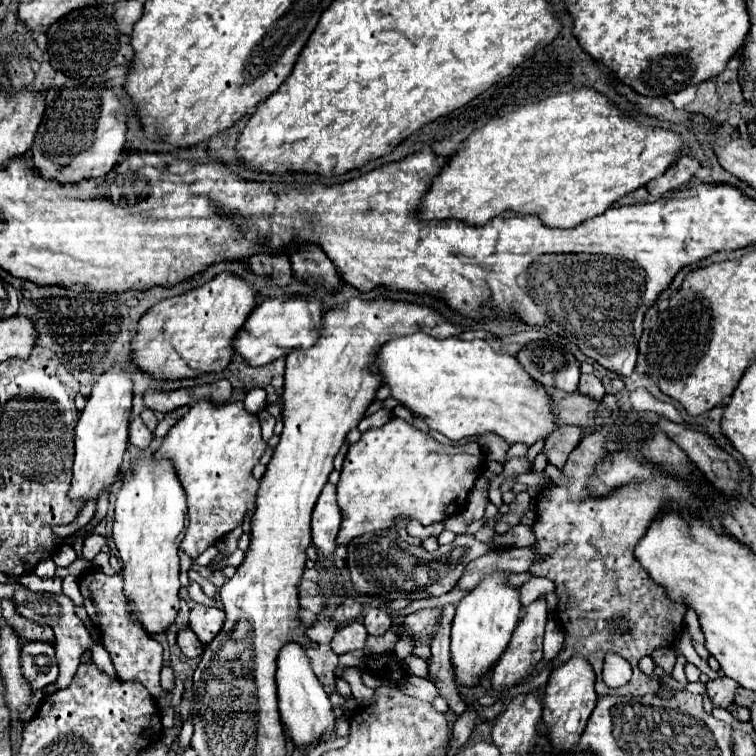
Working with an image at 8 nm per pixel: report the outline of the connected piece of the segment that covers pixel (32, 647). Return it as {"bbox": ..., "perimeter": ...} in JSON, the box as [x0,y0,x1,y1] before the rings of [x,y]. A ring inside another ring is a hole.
{"bbox":[20,643,58,689],"perimeter":[[[28,643],[20,651],[20,667],[32,689],[44,689],[58,677],[56,653],[52,645]]]}

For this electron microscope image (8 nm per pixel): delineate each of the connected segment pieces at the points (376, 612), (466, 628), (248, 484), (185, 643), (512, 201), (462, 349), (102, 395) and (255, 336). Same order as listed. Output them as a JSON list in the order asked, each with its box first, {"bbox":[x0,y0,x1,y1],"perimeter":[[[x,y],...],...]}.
[{"bbox":[364,607,392,635],"perimeter":[[[374,607],[364,617],[364,627],[368,635],[384,635],[392,627],[392,617],[384,607]]]},{"bbox":[452,571,520,687],"perimeter":[[[496,571],[486,575],[482,583],[468,593],[456,607],[456,617],[452,621],[452,669],[456,683],[462,687],[474,687],[480,683],[482,675],[498,661],[498,657],[508,647],[508,641],[520,619],[520,599],[518,589],[508,585],[508,573]]]},{"bbox":[156,401,266,559],"perimeter":[[[198,401],[160,441],[156,457],[172,461],[176,477],[186,493],[190,519],[180,549],[192,559],[214,545],[216,539],[240,527],[244,515],[254,509],[260,483],[252,477],[252,469],[266,447],[258,417],[250,415],[242,403],[224,403],[216,407],[210,401]]]},{"bbox":[178,629,204,659],"perimeter":[[[182,629],[178,633],[178,647],[182,649],[182,653],[188,657],[188,659],[194,659],[198,655],[202,655],[204,651],[204,645],[200,645],[198,637],[190,631],[190,629]]]},{"bbox":[418,87,682,229],"perimeter":[[[590,87],[554,95],[540,103],[524,105],[504,117],[496,117],[482,129],[476,129],[472,137],[464,139],[422,197],[418,219],[456,219],[482,227],[504,211],[514,211],[518,215],[536,215],[552,229],[572,229],[590,217],[602,215],[626,193],[660,177],[672,161],[676,161],[680,147],[682,139],[676,133],[640,127],[632,117],[622,115],[604,95]]]},{"bbox":[374,331,558,447],"perimeter":[[[422,331],[396,337],[380,349],[374,369],[390,385],[394,399],[450,441],[494,433],[508,445],[524,443],[532,447],[558,429],[546,387],[532,379],[516,357],[496,353],[482,339],[434,339]]]},{"bbox":[68,367,132,501],"perimeter":[[[114,367],[98,377],[98,383],[92,389],[88,405],[78,419],[74,429],[74,469],[72,469],[72,485],[68,491],[68,499],[98,501],[100,493],[108,491],[112,483],[120,475],[120,467],[124,461],[124,453],[128,449],[128,425],[130,425],[130,409],[132,409],[132,381],[130,373]]]},{"bbox":[234,297,322,367],"perimeter":[[[276,297],[266,299],[252,309],[246,323],[234,337],[234,351],[252,367],[262,367],[294,349],[308,349],[318,341],[322,323],[322,305],[314,297]]]}]

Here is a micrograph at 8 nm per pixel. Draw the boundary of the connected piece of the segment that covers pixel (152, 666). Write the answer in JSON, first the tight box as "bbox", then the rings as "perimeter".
{"bbox":[80,571,164,699],"perimeter":[[[102,571],[84,573],[80,577],[80,593],[84,597],[84,607],[88,611],[88,617],[100,629],[102,645],[110,653],[110,659],[112,659],[112,665],[116,669],[118,679],[120,681],[136,679],[152,693],[152,697],[158,699],[158,695],[164,693],[164,689],[160,687],[162,645],[158,641],[150,639],[140,629],[140,625],[132,619],[132,613],[128,609],[128,601],[122,593],[122,577],[120,575],[110,577],[110,575],[104,575]]]}

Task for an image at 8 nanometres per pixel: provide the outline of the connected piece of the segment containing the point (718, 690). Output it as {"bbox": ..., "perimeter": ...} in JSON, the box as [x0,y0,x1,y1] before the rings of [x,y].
{"bbox":[706,677,738,709],"perimeter":[[[718,677],[718,679],[706,683],[706,691],[708,691],[708,697],[710,697],[712,705],[714,707],[724,707],[724,709],[732,703],[736,687],[738,687],[738,683],[728,679],[728,677]]]}

